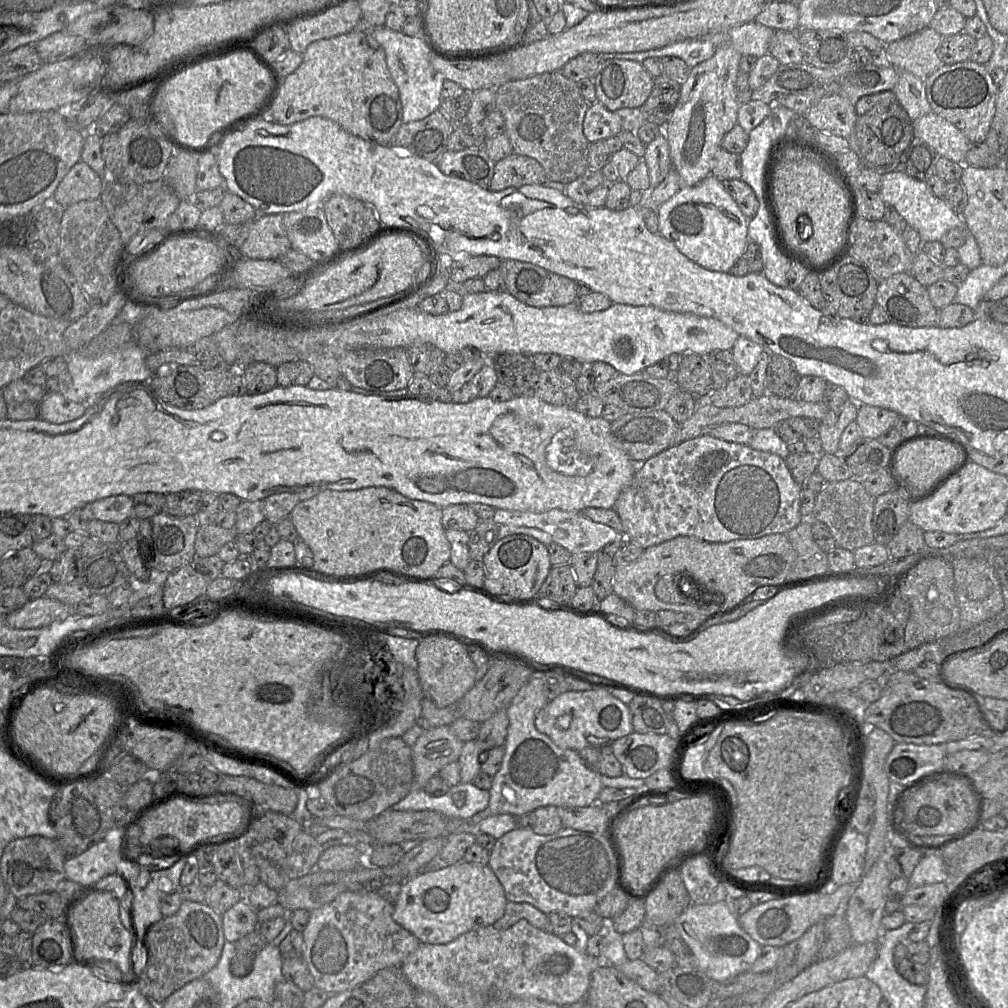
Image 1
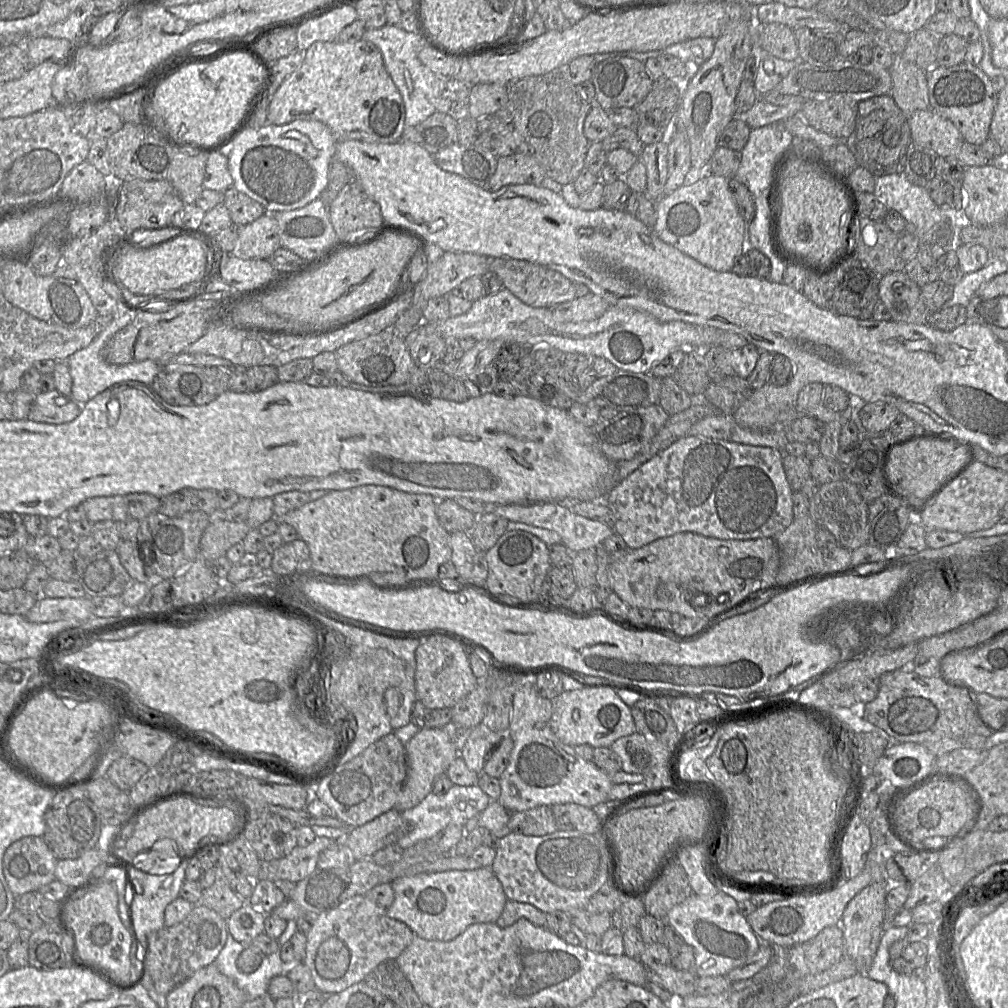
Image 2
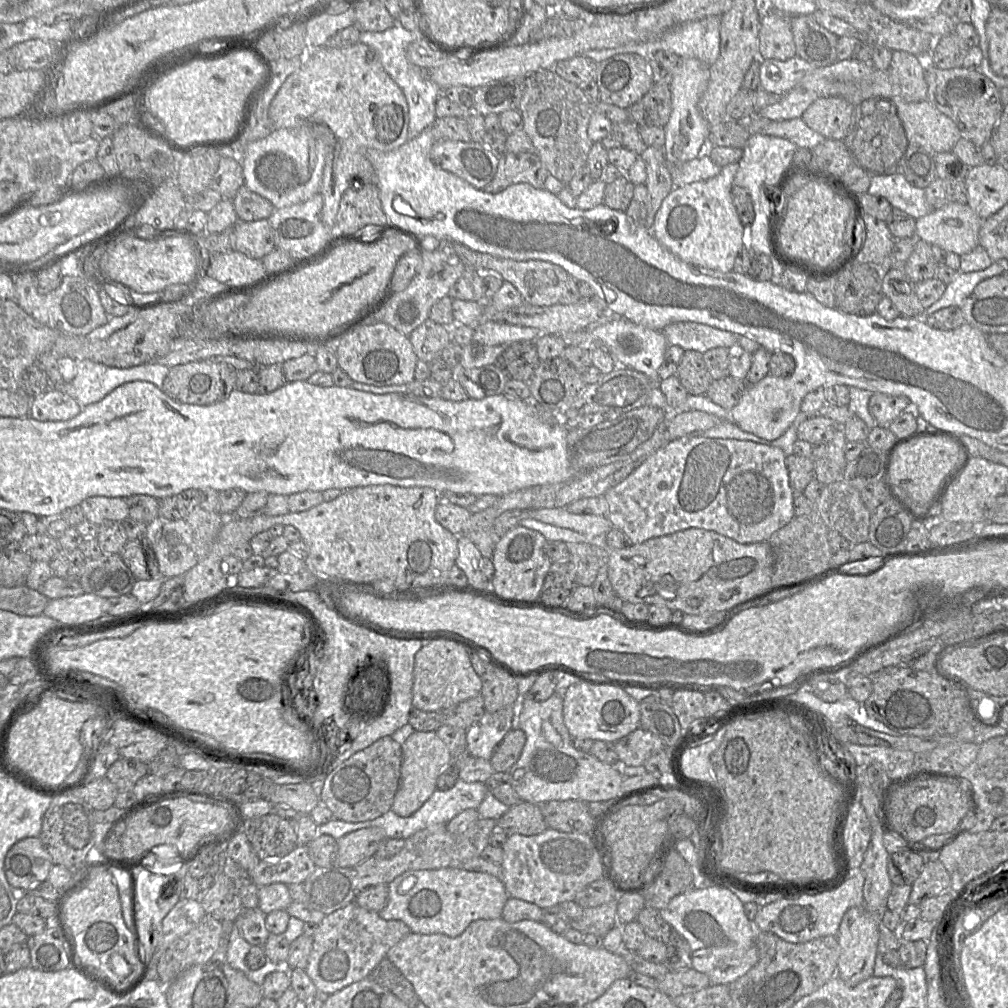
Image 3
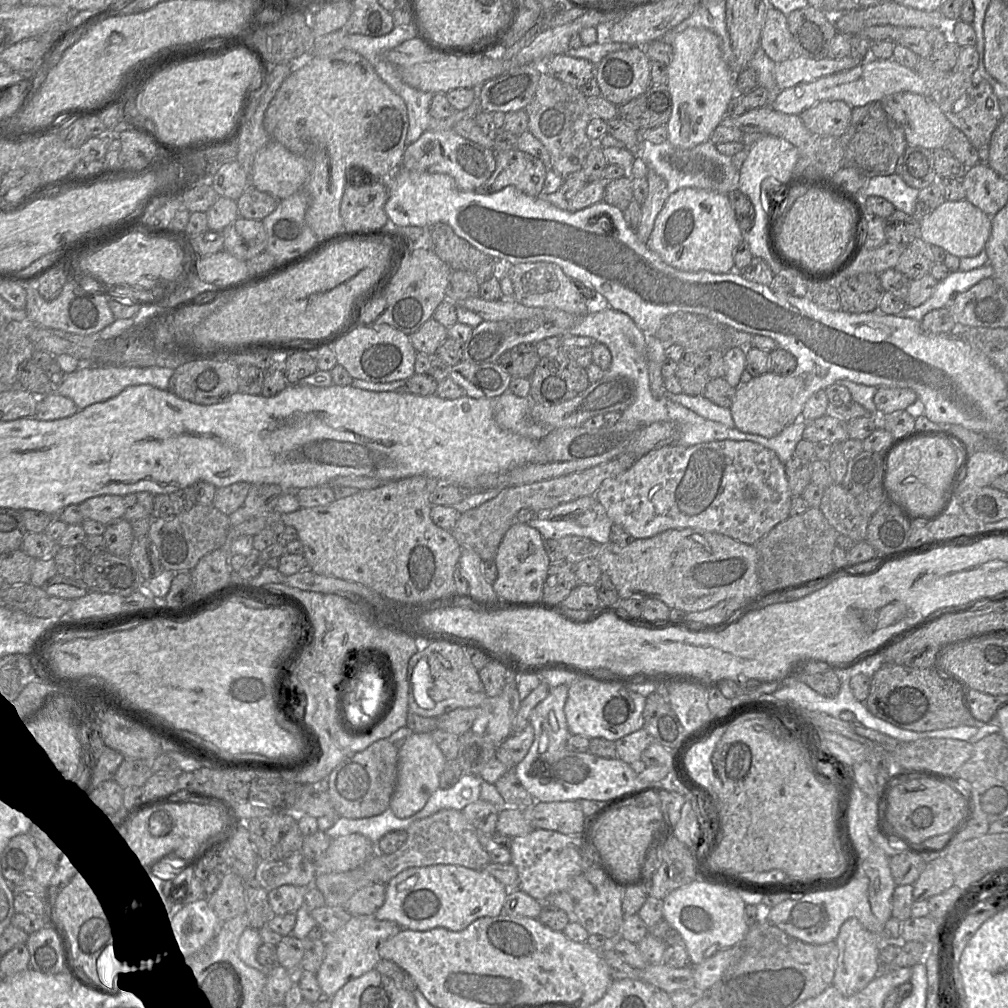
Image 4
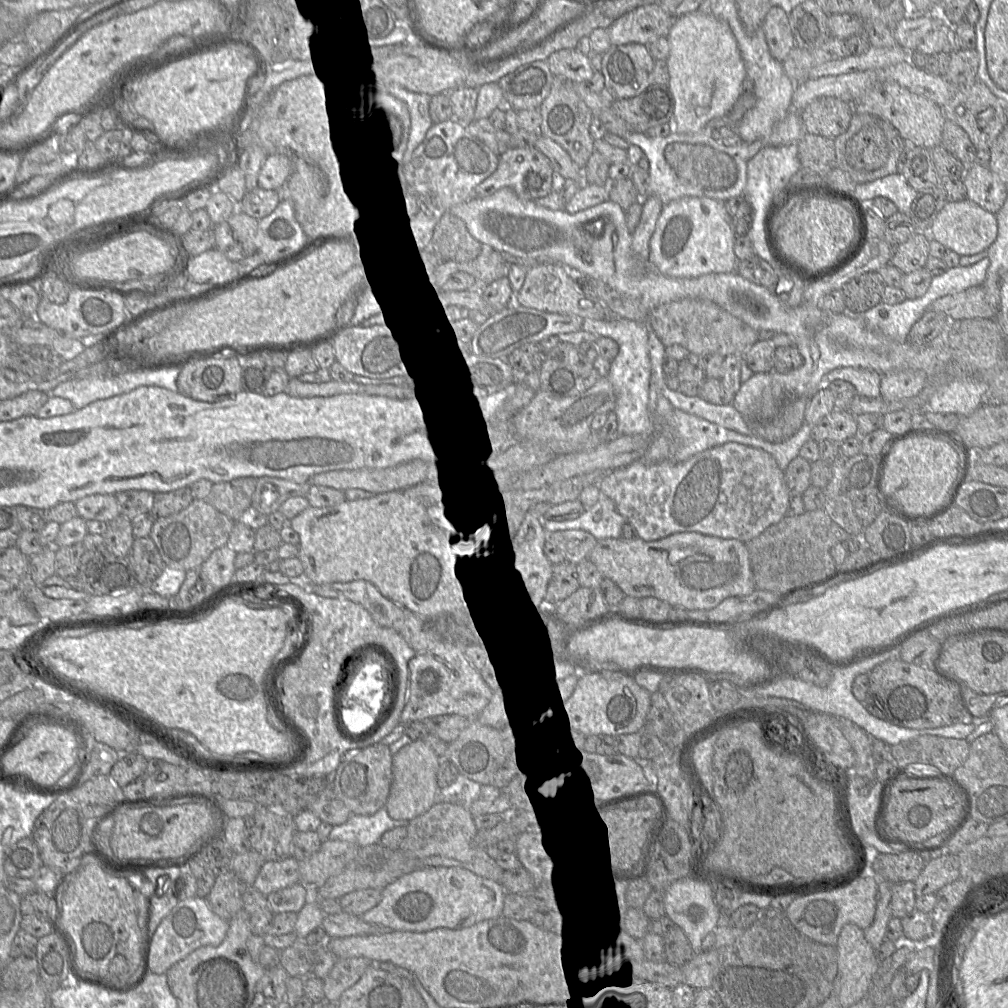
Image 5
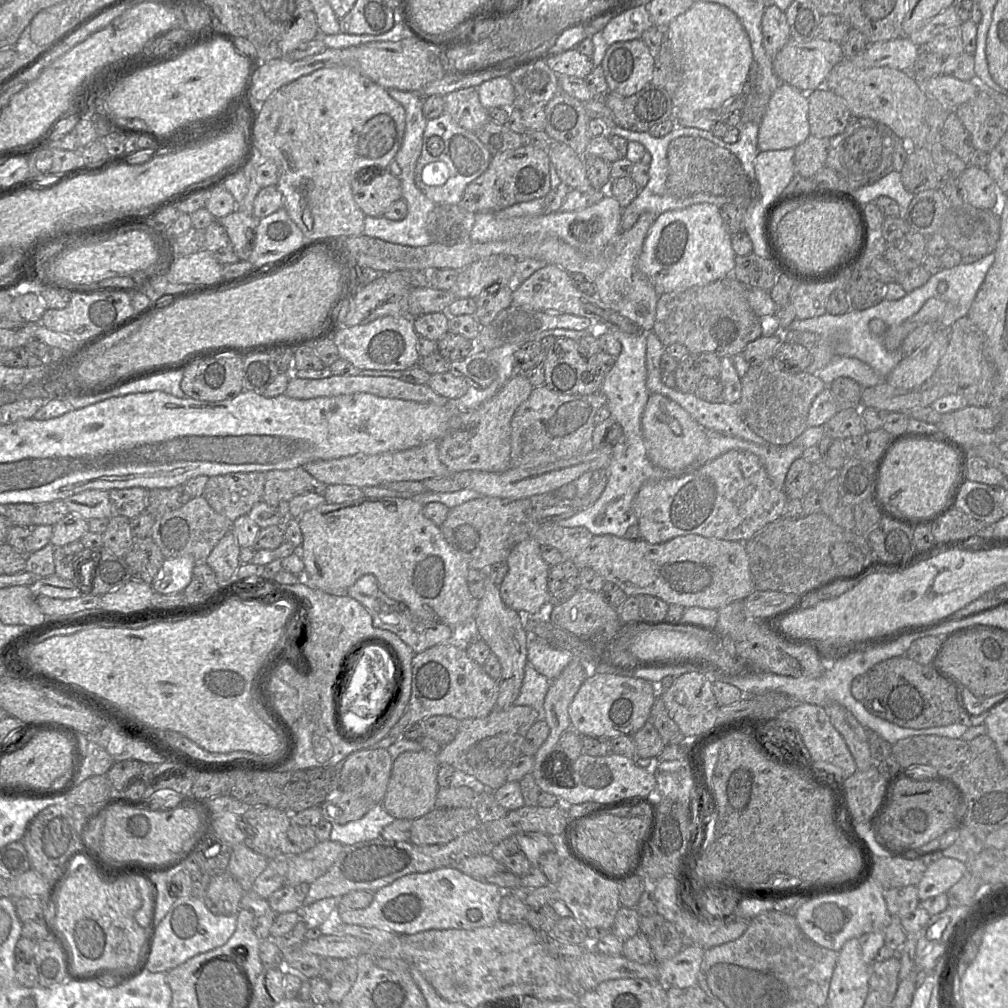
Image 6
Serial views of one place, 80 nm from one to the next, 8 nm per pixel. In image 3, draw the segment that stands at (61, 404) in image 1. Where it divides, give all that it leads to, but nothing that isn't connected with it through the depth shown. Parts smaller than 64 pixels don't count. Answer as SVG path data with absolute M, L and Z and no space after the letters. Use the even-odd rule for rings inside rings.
M48 390L32 397L28 416L38 421L67 421L83 408L64 391Z

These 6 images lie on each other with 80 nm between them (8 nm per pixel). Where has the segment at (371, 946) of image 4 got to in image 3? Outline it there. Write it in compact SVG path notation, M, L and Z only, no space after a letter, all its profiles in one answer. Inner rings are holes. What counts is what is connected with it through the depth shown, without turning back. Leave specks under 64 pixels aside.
M351 902L328 914L313 935L312 950L304 969L320 994L331 995L367 978L388 951L411 932L400 920L384 920L378 913Z

